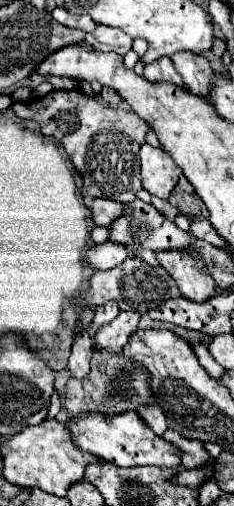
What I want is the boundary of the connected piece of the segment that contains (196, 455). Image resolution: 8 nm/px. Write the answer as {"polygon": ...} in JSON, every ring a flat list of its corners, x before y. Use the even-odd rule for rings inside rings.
{"polygon":[[166,430,164,438,182,450,182,470,196,468,196,466,200,466,202,462,210,460,208,452,204,450,204,444,198,442,198,440,182,438,182,436,180,436,178,432,174,432,174,430]]}

